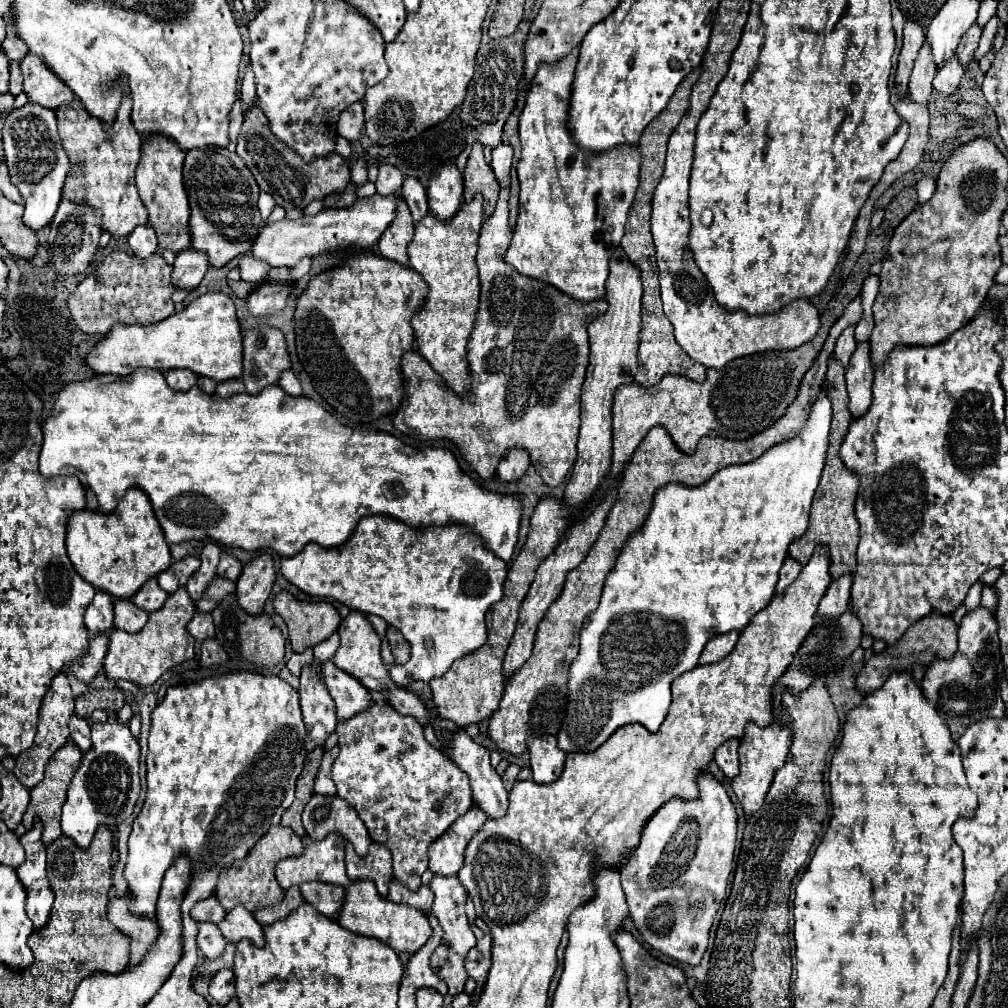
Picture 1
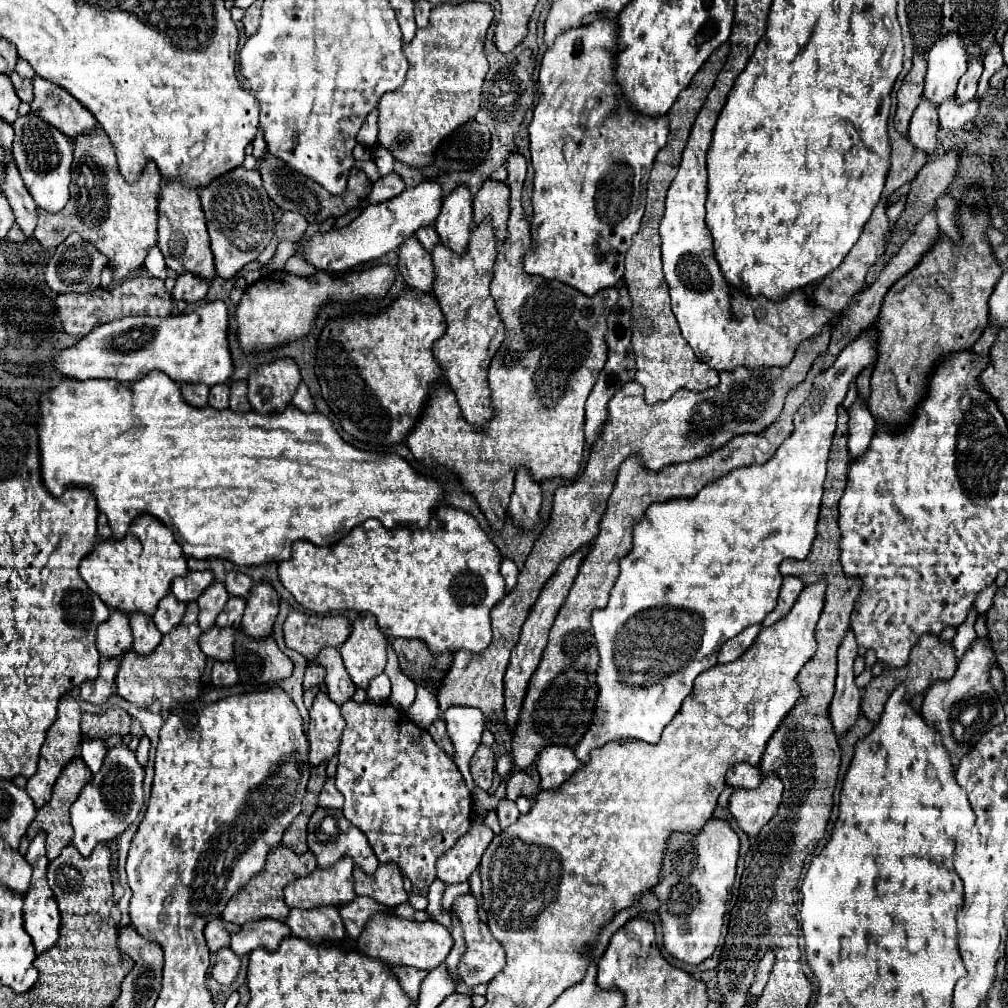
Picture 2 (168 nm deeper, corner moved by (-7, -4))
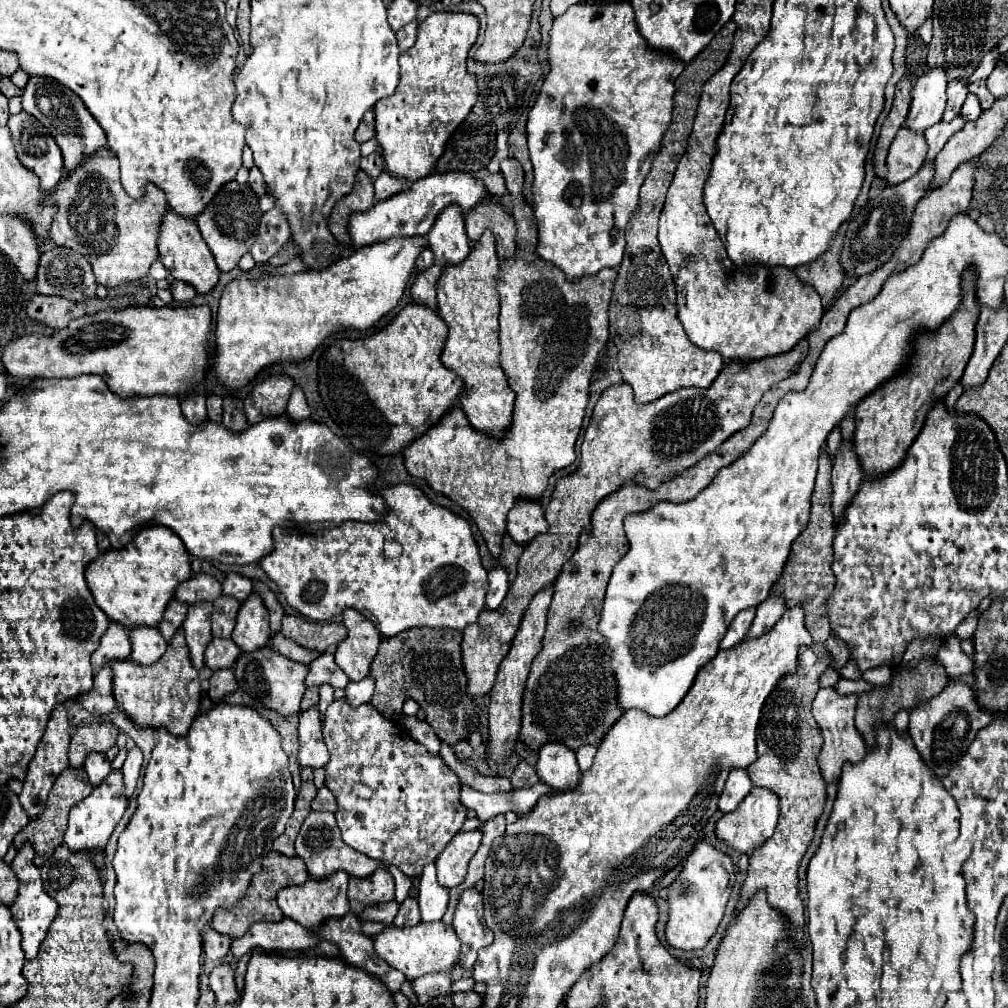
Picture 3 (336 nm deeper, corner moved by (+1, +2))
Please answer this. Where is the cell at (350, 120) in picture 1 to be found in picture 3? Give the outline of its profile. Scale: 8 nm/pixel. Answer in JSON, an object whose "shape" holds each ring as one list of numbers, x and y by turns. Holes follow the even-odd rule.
{"shape":[[367,110,357,132,355,132,355,140,361,144,361,142,367,142,371,138,375,138,375,114,373,114,373,110]]}

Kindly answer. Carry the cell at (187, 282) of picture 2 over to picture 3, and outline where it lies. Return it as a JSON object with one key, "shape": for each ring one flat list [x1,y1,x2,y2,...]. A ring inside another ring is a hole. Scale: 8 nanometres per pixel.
{"shape":[[175,280,175,282,171,282,171,294,173,294,173,298,177,300,177,302,189,302,189,300,193,300,195,298,195,294,197,294,197,290,191,286,191,284,187,284,187,282,181,282,181,280]]}

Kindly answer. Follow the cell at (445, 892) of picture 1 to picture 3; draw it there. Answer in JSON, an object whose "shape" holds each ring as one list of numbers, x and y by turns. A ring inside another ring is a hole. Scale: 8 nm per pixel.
{"shape":[[469,888,459,896,453,928,461,940,459,966,469,972,477,960,477,952,493,942,493,934,483,922,483,898,475,888]]}

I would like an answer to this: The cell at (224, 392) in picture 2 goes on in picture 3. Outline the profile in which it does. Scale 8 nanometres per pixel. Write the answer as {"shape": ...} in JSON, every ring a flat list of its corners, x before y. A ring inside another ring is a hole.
{"shape":[[207,394,207,416,211,420,221,420,221,404,223,404,221,396]]}

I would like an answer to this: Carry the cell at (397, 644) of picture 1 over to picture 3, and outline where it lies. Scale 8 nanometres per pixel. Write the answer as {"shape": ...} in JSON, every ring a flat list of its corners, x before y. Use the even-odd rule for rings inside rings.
{"shape":[[411,628,383,638,371,664,371,676,375,678,375,694,371,704,387,718,399,720,405,698,413,698,425,710,427,722,443,742,457,744,467,738,469,732,465,728,465,718,473,712,473,700,465,692,467,680,463,674,459,644,461,632,457,630]]}

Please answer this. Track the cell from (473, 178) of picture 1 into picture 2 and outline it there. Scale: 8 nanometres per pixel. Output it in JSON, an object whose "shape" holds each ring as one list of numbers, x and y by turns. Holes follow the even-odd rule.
{"shape":[[485,180,479,188,473,200,473,222,481,224,485,216,491,216,497,240,505,242,509,220,509,188,503,182]]}

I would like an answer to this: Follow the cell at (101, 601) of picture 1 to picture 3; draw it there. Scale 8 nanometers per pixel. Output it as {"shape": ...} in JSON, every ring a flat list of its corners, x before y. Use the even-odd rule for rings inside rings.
{"shape":[[109,622,107,632,101,636,97,650,91,656,93,670,101,670,111,660,125,660,131,654,131,642,125,628,119,622]]}

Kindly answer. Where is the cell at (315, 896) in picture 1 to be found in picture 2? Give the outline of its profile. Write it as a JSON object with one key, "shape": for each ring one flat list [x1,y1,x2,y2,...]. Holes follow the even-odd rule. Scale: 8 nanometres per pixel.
{"shape":[[357,896,351,904,345,904,343,908,339,908,341,918,345,922,347,928,347,936,357,940,365,928,365,924,369,922,369,918,377,912,389,912,387,908,383,908,379,902,367,898,367,896]]}

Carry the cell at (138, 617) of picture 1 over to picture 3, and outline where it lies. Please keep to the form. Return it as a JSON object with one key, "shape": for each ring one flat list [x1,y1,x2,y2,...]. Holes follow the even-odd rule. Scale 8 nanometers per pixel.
{"shape":[[135,626,129,632,131,638,131,660,137,664,153,664,161,658,163,650,167,648,165,638,161,636,161,632,157,628,151,626]]}

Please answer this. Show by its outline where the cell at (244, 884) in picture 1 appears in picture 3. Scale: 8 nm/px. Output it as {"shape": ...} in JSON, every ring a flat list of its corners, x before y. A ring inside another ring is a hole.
{"shape":[[271,852,267,854,267,858,263,860,263,868,259,874,255,874,255,878,251,880,245,896,231,908,223,908,223,910,217,910,215,916,213,916,213,928,221,934,227,934,231,938,241,938,247,928,259,920,267,920,267,922,279,922,283,918,283,912,279,910,277,902,275,902,275,894,285,888,285,886,291,886,291,884,303,884,305,880,309,878,309,872,305,868,305,862,303,858,299,856,283,856,279,852]]}

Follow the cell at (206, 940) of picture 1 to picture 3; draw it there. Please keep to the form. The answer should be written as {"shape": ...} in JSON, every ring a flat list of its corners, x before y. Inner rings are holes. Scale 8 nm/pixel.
{"shape":[[221,962,213,968,213,972,209,974,209,986,215,992,219,1006,223,1006,225,1002,235,1004,239,1000,239,992,233,982,233,968,229,966,229,962]]}

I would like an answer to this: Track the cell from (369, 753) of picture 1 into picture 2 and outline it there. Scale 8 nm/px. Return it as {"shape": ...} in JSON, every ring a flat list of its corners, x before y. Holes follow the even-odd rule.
{"shape":[[349,700,347,704,341,704,341,714,345,718,345,728,337,754,339,764,335,784,345,798,343,816,367,836,379,862,395,862,409,876,413,882,409,902,415,910,425,910,427,898,423,898,419,890,437,878,435,864,439,856,443,856,463,834,467,834,471,826,473,800,465,780,453,758,431,740,429,732,409,722,403,710,393,708,389,702,357,704]]}

